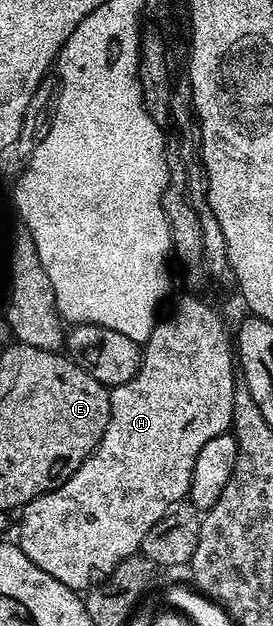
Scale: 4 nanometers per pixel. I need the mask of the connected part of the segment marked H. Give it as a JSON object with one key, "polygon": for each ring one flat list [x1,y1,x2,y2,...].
{"polygon":[[196,295,186,296,173,309,172,316,169,319,161,318,157,322,156,327,150,333,150,337,142,345,140,368,136,376,122,385,111,388,110,421,106,425,106,433,102,433,102,441,92,450,92,456,58,489,30,501,19,512,20,539,18,538,18,546,24,550,26,557,30,557,30,561,34,561,34,565,38,565,38,569,50,573,50,577,62,581,62,585,66,585,71,591,77,593,87,592,96,584,104,582,110,572,123,559,128,559,141,550,146,533,150,533,150,529,154,529,154,525,158,525,158,521,175,503,181,502,187,496,194,473,194,461,198,461,199,451,204,448,206,441,211,441,213,437,225,434,232,426,234,389,237,382,238,363,234,358,234,339,230,334,230,327,228,331,223,317,206,300,199,299]]}

